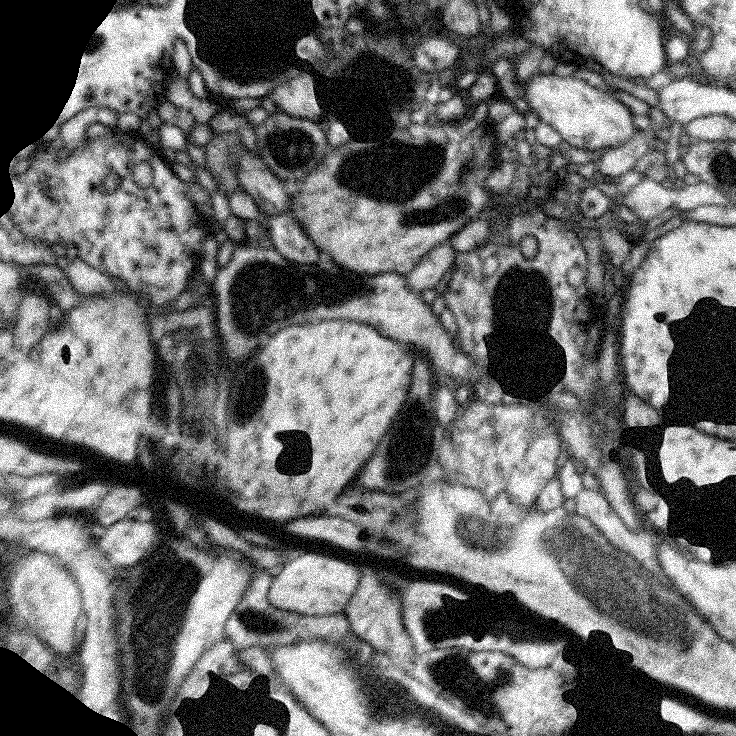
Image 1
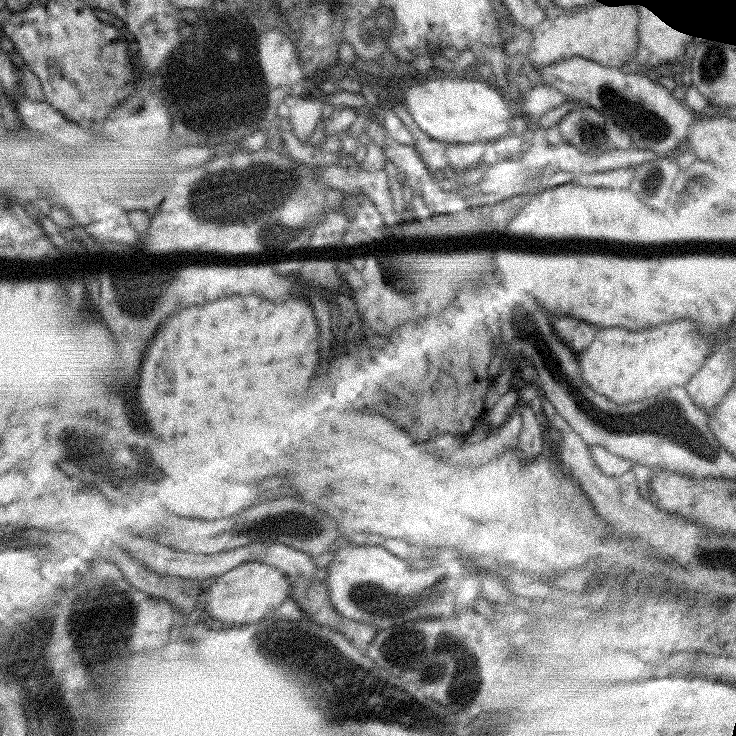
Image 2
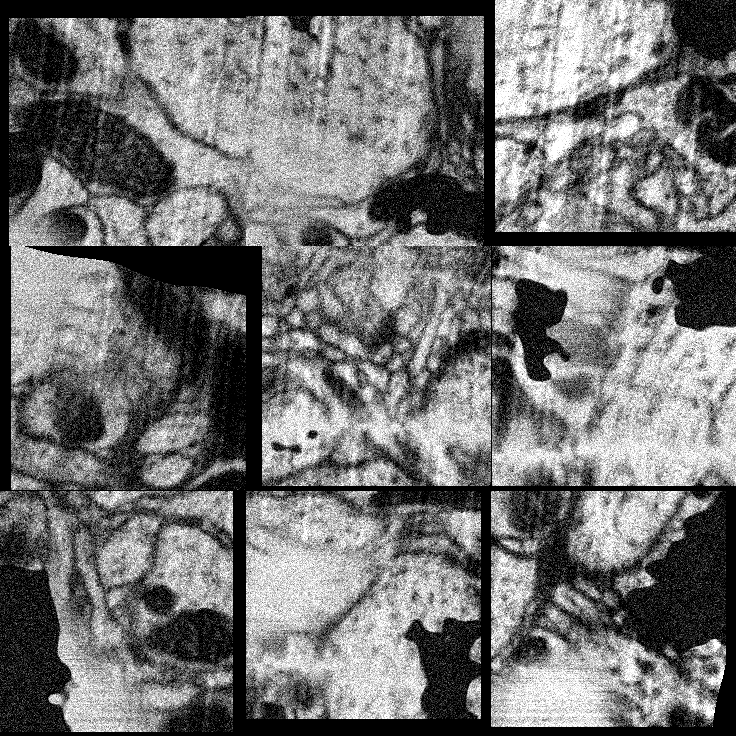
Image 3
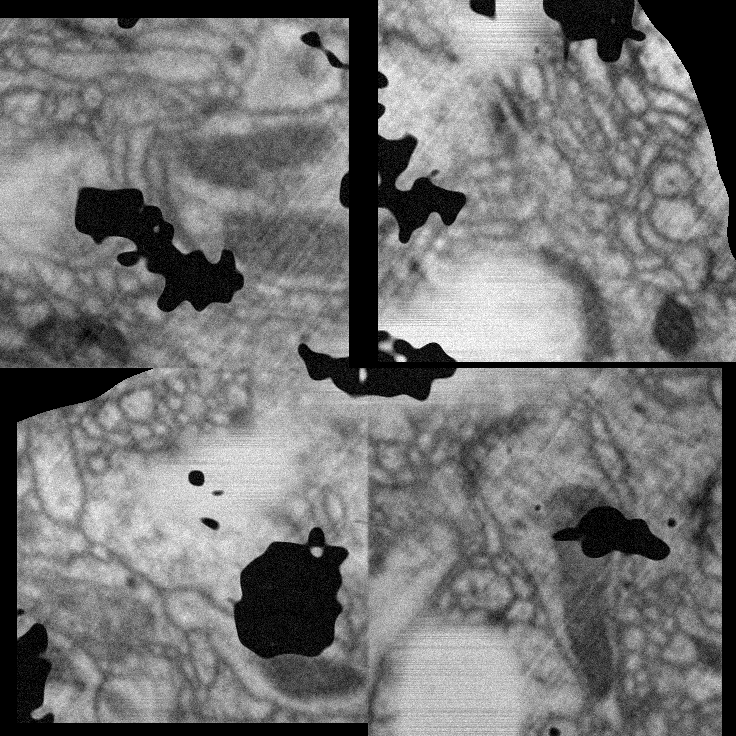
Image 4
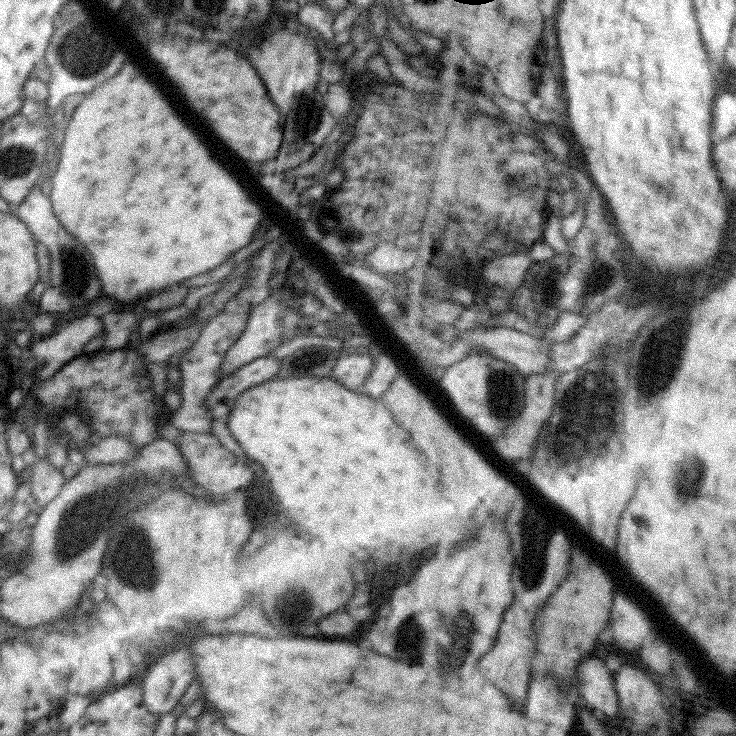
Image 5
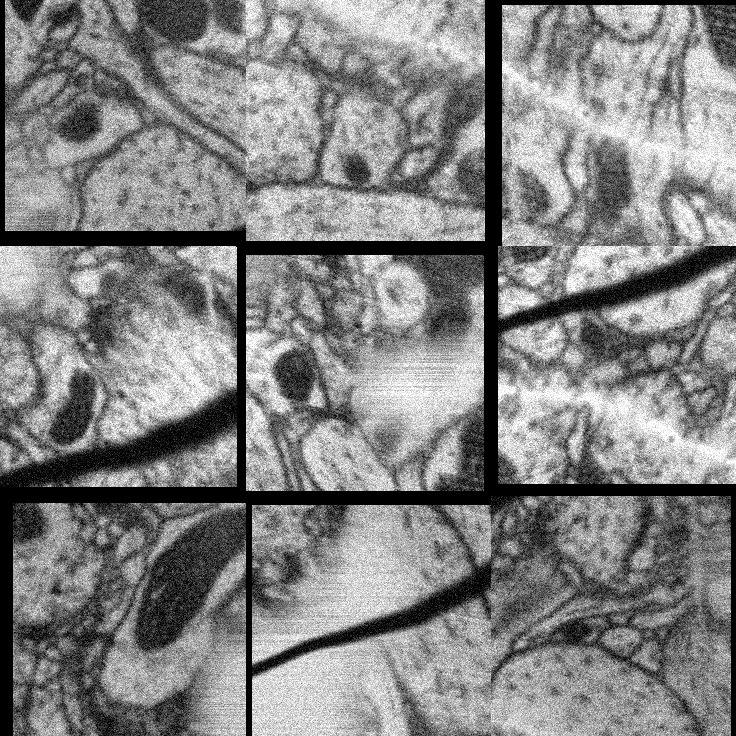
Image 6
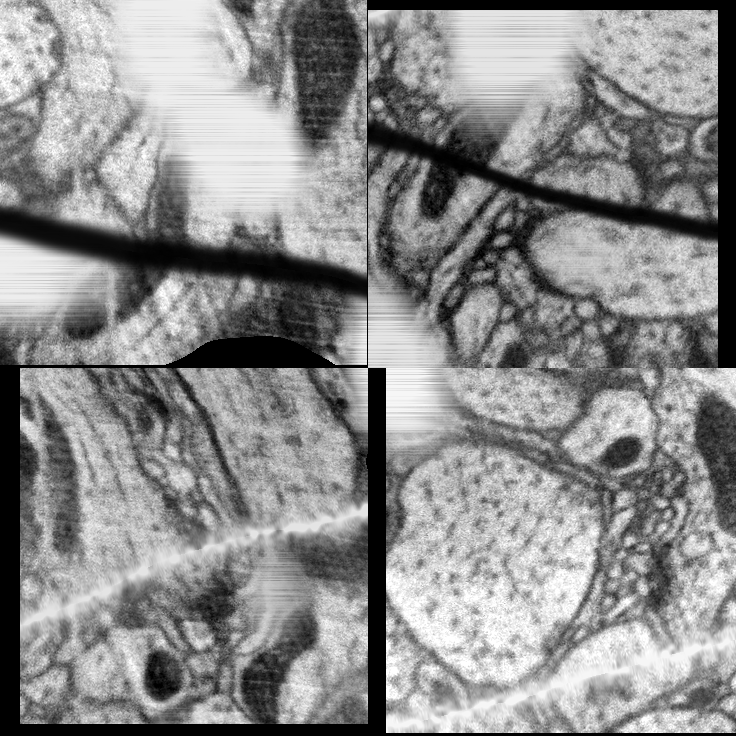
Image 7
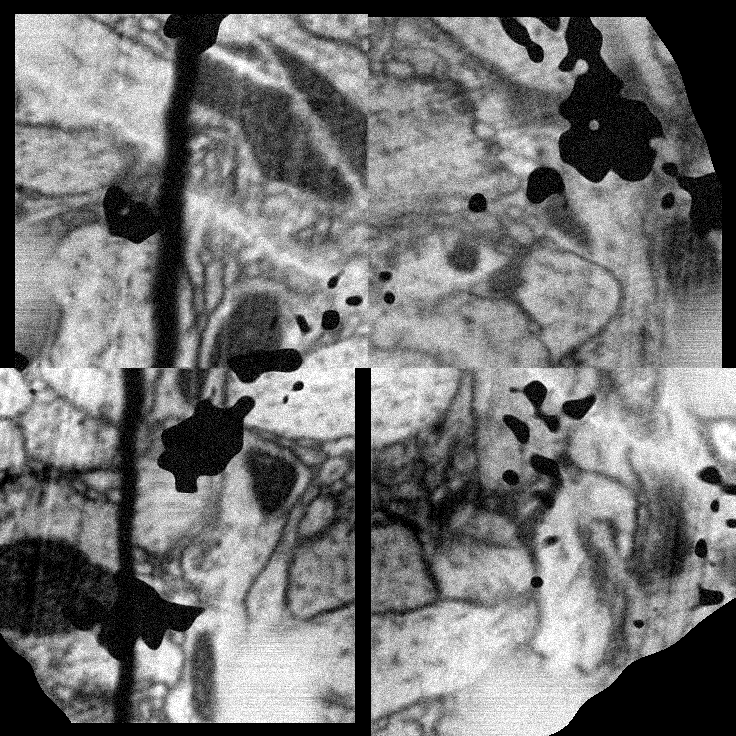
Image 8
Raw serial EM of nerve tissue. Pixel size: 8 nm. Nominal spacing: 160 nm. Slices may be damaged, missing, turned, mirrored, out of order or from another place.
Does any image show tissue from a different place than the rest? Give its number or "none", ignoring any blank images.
4

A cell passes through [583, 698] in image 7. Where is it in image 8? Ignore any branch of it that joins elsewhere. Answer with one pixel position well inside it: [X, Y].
[262, 327]

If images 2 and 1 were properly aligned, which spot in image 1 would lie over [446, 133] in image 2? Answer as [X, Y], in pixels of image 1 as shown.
[586, 145]

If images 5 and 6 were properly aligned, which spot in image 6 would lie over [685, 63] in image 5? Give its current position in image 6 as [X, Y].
[453, 558]

